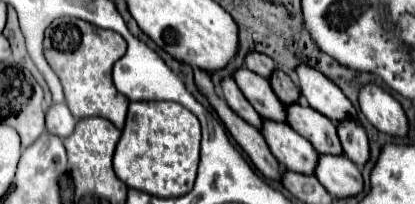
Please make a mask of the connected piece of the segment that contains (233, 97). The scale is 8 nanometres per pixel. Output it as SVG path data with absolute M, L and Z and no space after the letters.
M224 79L222 81L222 91L224 91L224 99L228 103L228 107L242 117L246 123L250 123L256 129L262 129L262 117L254 111L254 107L248 103L248 99L242 95L242 91L238 89L238 85L234 83L234 79Z

